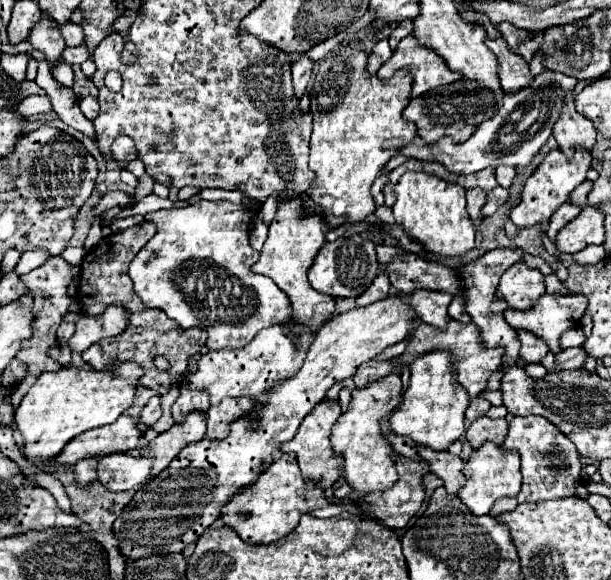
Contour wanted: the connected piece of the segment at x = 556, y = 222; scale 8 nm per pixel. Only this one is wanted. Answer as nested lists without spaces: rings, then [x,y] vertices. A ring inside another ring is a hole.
[[[565,202],[565,204],[549,218],[549,226],[547,226],[547,236],[549,236],[549,240],[555,240],[557,232],[559,232],[567,222],[571,222],[579,212],[581,212],[579,206],[573,206],[573,204]]]

